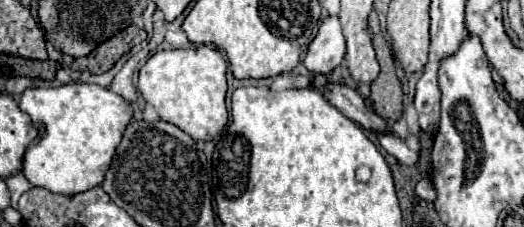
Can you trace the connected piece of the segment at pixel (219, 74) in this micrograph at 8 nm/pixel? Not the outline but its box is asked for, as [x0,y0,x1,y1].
[139,47,229,141]

